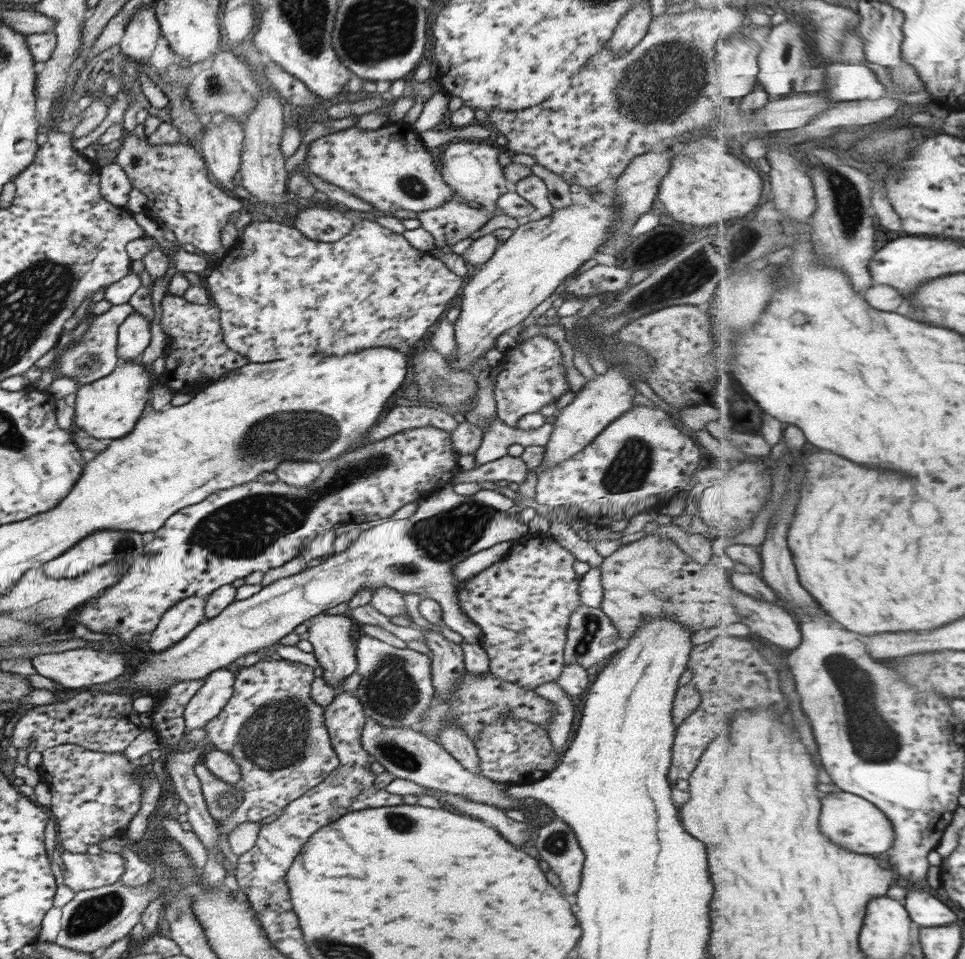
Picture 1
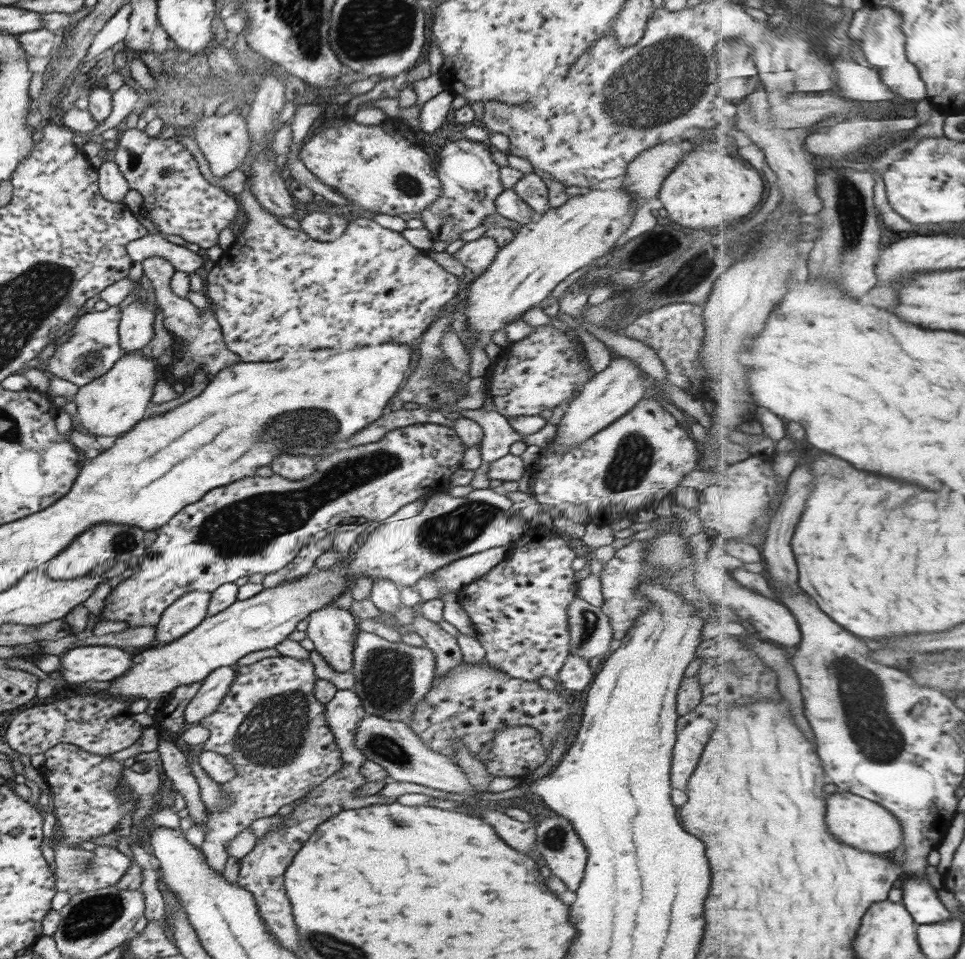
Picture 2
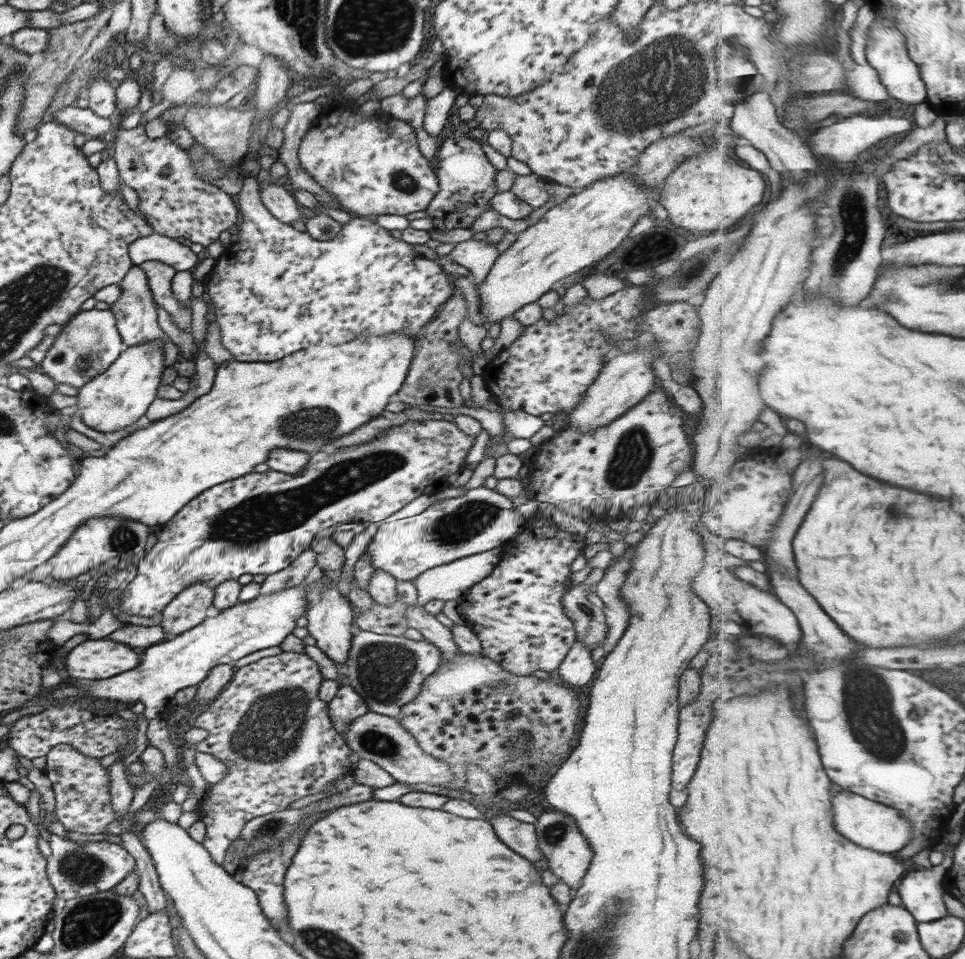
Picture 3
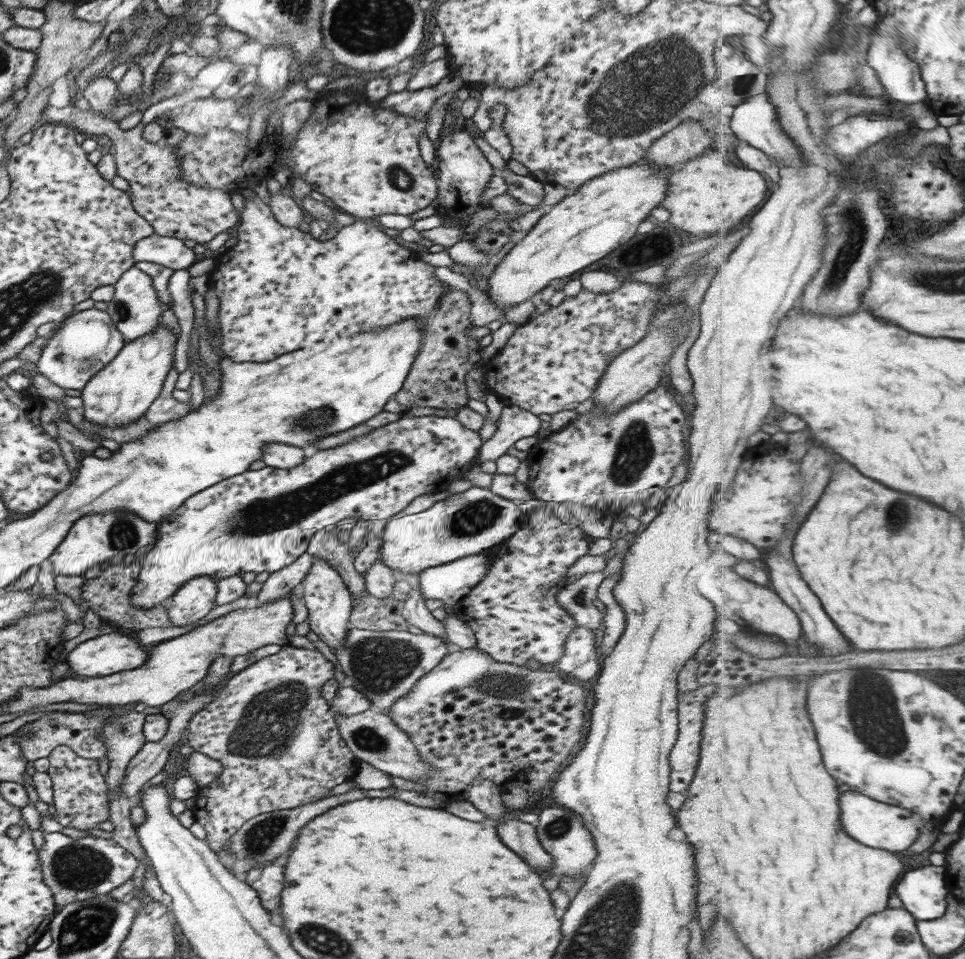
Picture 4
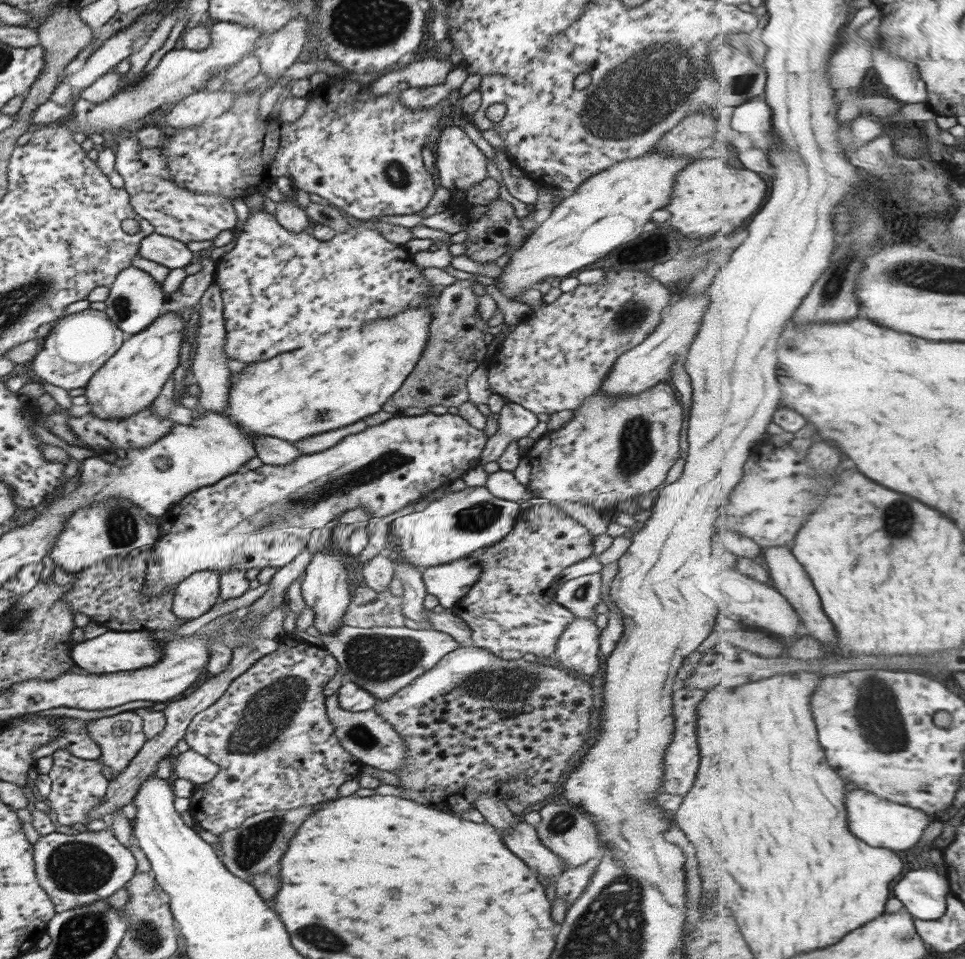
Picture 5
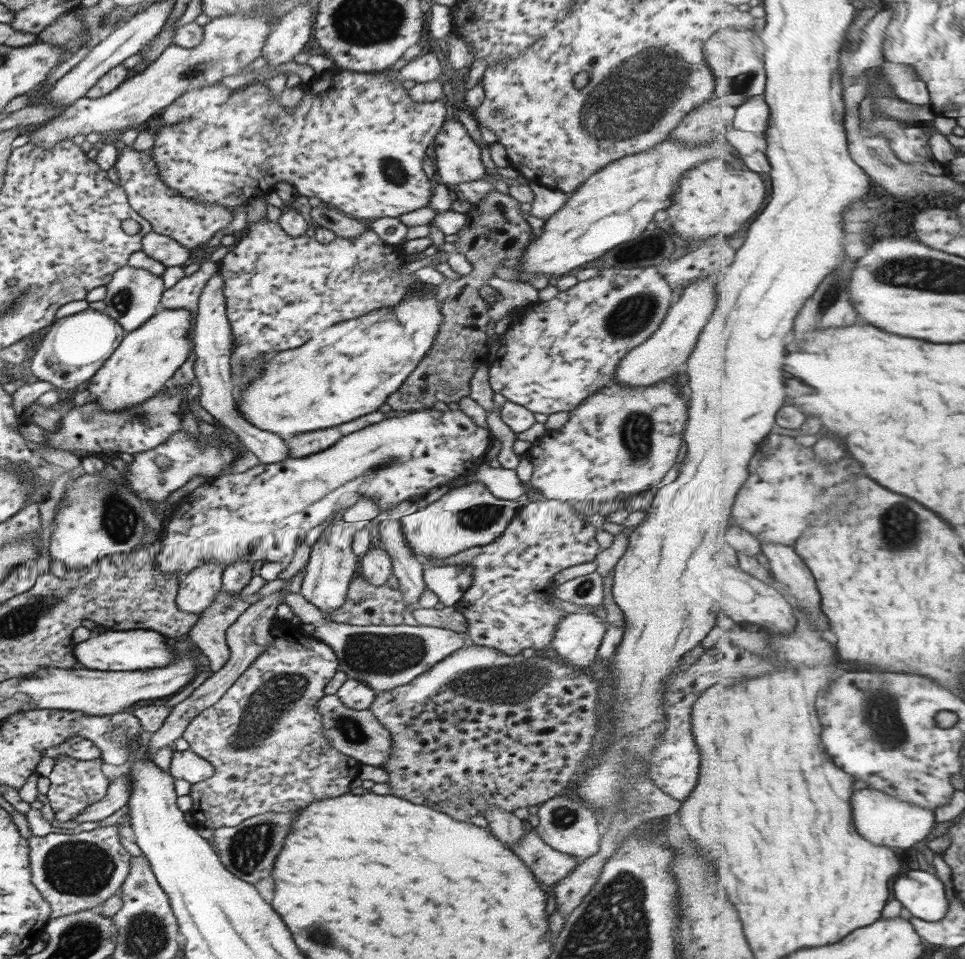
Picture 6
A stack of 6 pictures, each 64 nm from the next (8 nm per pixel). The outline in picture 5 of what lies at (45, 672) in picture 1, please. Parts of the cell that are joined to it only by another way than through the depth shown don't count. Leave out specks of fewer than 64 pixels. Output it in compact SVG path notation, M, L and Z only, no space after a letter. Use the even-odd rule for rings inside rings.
M111 631L79 641L70 649L70 658L73 664L89 674L119 673L121 671L137 670L145 666L151 666L159 661L161 644L153 640L150 631Z

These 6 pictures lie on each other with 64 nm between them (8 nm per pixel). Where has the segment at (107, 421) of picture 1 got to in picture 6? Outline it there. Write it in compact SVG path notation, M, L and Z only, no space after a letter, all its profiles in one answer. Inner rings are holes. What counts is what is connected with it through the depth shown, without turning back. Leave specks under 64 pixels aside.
M158 310L149 321L139 329L127 333L117 345L117 348L105 359L105 362L95 371L89 384L84 387L93 394L94 402L101 412L125 411L130 407L142 404L162 390L167 378L185 362L189 351L194 348L189 341L190 313L188 310Z

